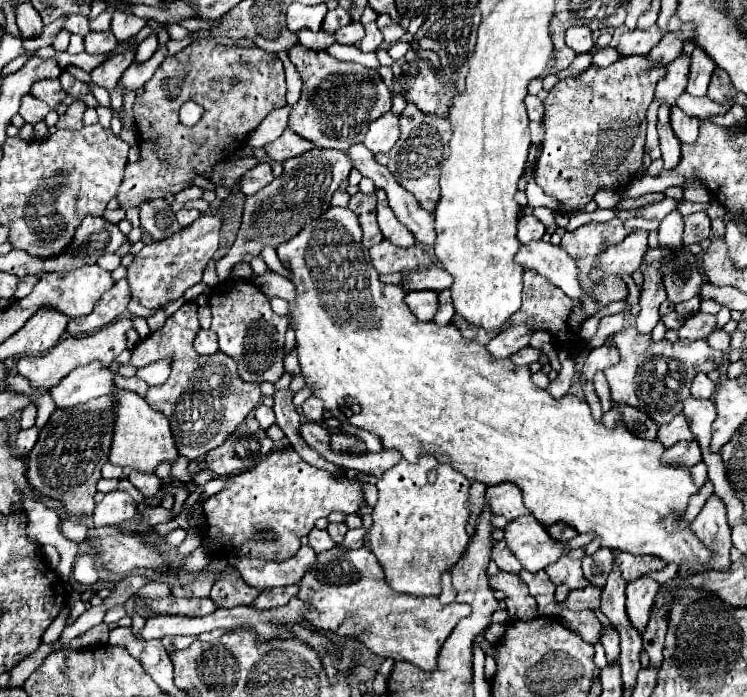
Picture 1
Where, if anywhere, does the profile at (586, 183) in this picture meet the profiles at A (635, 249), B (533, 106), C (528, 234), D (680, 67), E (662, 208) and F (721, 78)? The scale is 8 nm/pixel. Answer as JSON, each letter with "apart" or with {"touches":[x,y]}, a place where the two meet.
{"A":"apart","B":{"touches":[544,111]},"C":"apart","D":{"touches":[657,82]},"E":"apart","F":"apart"}

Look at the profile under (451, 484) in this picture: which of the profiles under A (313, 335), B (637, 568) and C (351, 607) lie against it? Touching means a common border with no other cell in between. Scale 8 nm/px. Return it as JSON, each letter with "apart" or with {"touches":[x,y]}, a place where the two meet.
{"A":{"touches":[439,463]},"B":"apart","C":{"touches":[388,581]}}

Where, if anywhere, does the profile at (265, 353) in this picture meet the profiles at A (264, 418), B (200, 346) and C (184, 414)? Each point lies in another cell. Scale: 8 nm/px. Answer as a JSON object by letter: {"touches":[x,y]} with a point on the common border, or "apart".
{"A":"apart","B":{"touches":[216,336]},"C":{"touches":[236,368]}}

